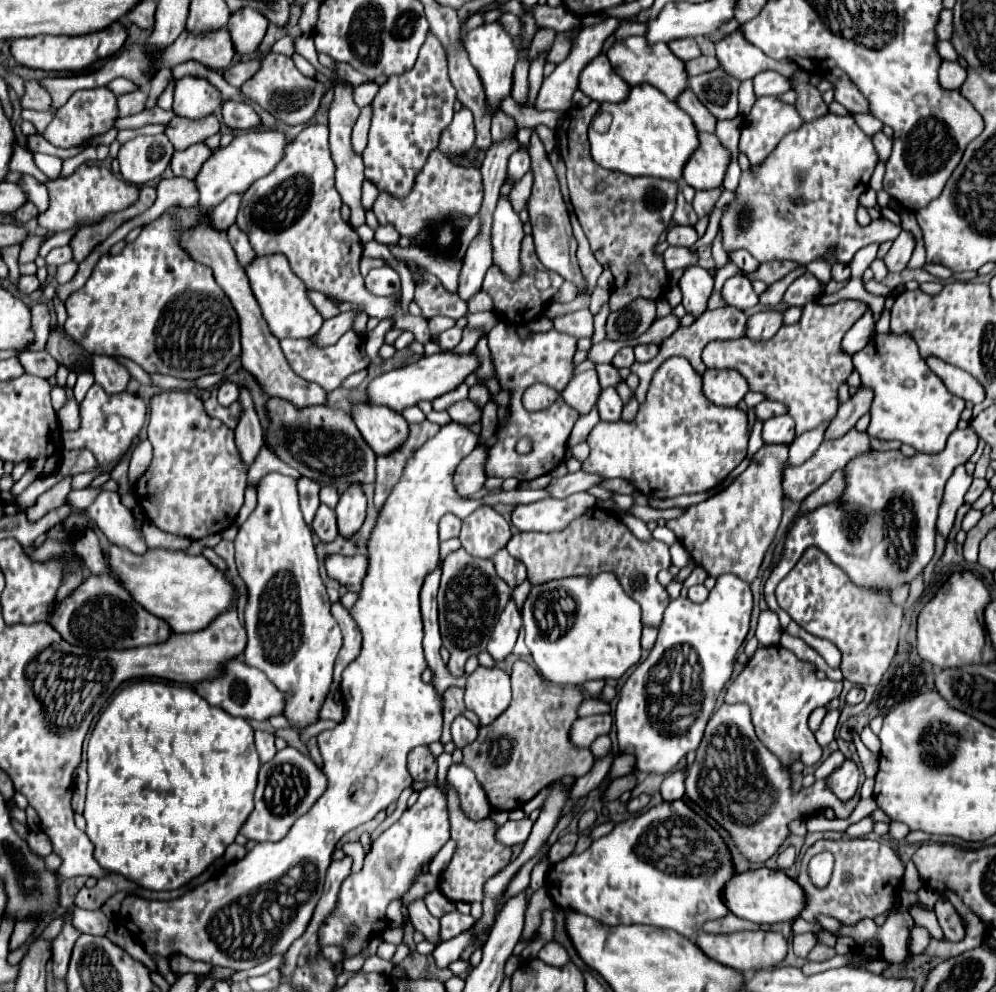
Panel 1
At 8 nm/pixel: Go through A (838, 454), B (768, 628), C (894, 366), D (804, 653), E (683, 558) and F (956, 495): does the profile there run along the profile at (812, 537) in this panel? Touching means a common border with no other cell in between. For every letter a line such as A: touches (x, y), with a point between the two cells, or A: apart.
A: touches (854, 456)
B: touches (778, 618)
C: touches (941, 449)
D: touches (818, 653)
E: apart
F: touches (943, 495)

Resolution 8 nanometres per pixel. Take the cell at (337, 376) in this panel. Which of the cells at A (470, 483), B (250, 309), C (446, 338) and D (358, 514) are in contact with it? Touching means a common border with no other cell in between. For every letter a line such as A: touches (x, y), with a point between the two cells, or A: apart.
A: apart
B: touches (297, 373)
C: apart
D: apart

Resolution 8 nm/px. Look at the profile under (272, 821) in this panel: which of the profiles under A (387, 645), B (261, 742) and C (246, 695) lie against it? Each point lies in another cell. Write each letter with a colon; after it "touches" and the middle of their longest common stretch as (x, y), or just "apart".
A: touches (303, 813)
B: touches (271, 759)
C: apart

